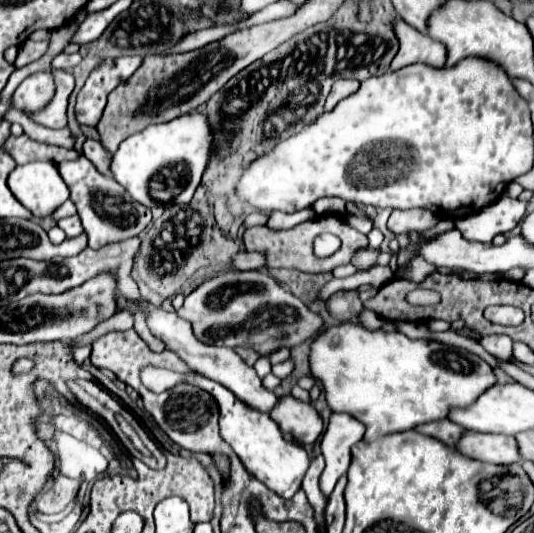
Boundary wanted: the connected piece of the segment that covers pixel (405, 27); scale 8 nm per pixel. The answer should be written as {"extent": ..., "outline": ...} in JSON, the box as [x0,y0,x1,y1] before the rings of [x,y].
{"extent":[391,20,447,70],"outline":[[[397,20],[397,38],[399,38],[399,52],[391,64],[393,70],[401,70],[411,64],[427,64],[431,68],[443,68],[447,60],[447,50],[441,42],[433,40],[427,34],[417,32],[403,20]]]}

